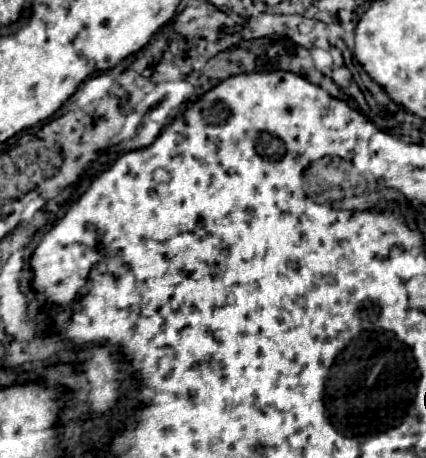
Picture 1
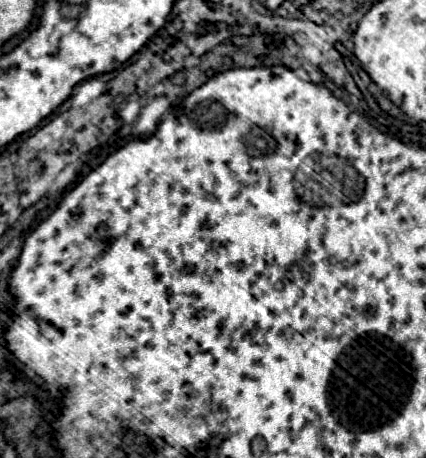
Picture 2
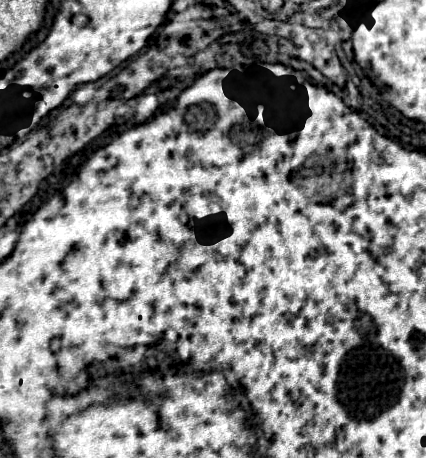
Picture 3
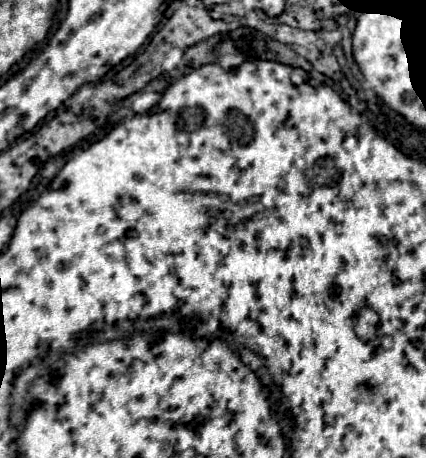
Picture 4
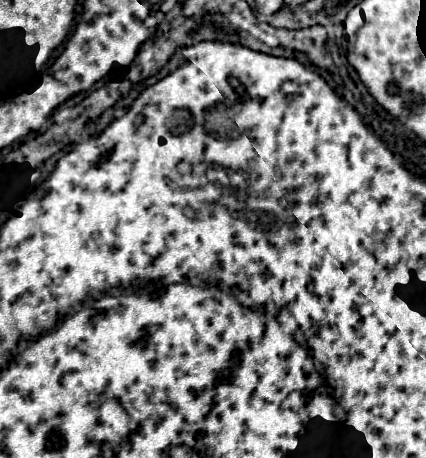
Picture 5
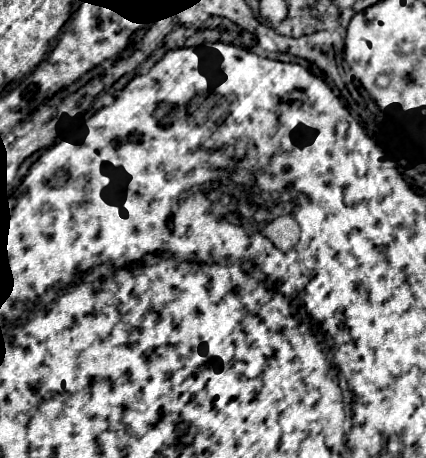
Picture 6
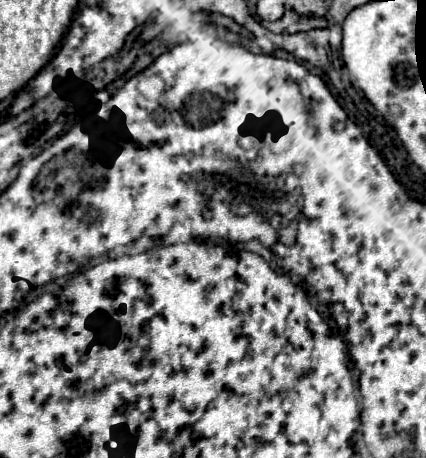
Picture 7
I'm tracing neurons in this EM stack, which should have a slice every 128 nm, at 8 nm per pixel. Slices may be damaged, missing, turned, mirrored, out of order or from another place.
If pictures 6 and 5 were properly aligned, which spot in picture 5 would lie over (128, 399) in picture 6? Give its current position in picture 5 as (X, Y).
(133, 405)

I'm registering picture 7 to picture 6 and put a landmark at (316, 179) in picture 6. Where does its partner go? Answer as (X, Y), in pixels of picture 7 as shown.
(321, 180)

